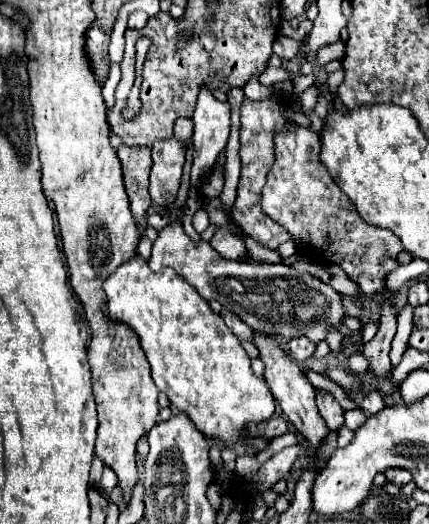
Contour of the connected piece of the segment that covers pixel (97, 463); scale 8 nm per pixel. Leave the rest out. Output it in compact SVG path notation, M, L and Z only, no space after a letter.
M94 457L92 462L92 469L90 469L90 485L92 485L92 487L98 487L103 470L104 463L102 463L98 457Z

